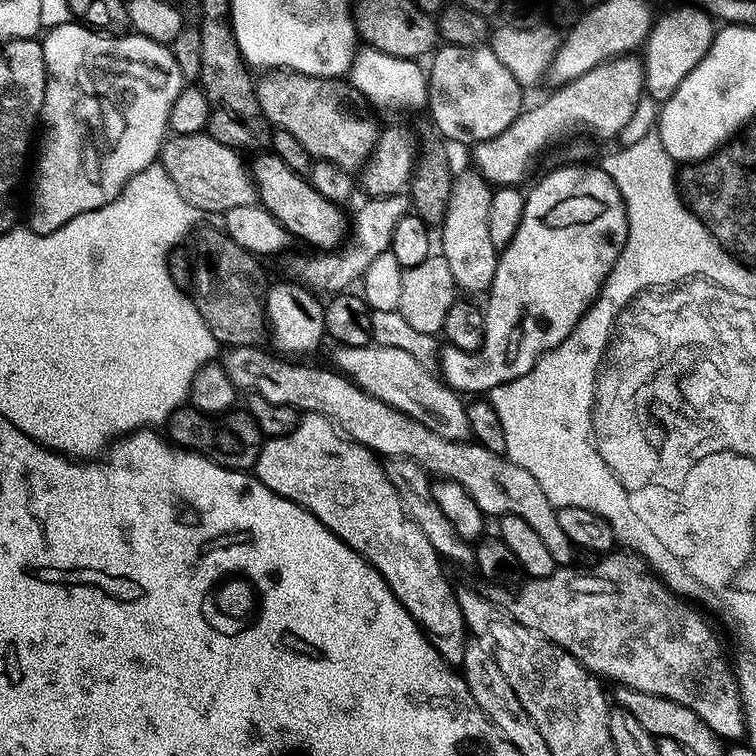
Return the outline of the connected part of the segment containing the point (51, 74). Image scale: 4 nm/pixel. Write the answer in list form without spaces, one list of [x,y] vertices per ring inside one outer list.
[[[80,22],[60,24],[58,27],[51,29],[47,35],[48,37],[45,38],[44,36],[42,40],[46,74],[48,75],[44,111],[42,113],[42,132],[44,128],[44,137],[41,140],[39,137],[38,140],[40,157],[36,160],[36,197],[32,200],[32,209],[29,210],[28,220],[26,220],[27,227],[31,228],[39,236],[45,236],[54,230],[58,230],[63,224],[70,222],[70,218],[78,218],[78,214],[86,214],[90,210],[98,210],[102,206],[114,202],[114,198],[118,198],[118,194],[122,194],[122,190],[126,187],[128,181],[137,172],[146,170],[152,164],[157,163],[162,147],[160,128],[162,130],[168,128],[170,110],[174,106],[180,91],[186,87],[184,72],[182,69],[176,68],[175,58],[172,56],[152,56],[151,50],[153,51],[153,49],[150,47],[150,41],[144,36],[98,32],[96,29],[89,28]]]

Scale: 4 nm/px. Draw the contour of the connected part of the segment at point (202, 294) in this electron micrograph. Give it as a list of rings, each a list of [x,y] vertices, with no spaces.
[[[223,227],[202,228],[195,233],[194,282],[190,293],[198,314],[202,314],[206,326],[210,326],[210,334],[214,334],[217,345],[228,344],[229,349],[259,345],[264,332],[266,336],[268,324],[268,311],[264,309],[264,268],[260,265],[263,263],[238,246]]]

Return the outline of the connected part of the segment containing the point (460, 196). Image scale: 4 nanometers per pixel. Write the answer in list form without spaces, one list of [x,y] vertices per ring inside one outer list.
[[[469,169],[460,173],[460,171],[453,177],[451,186],[450,202],[446,206],[444,221],[439,225],[438,231],[438,252],[446,258],[446,262],[450,265],[450,274],[454,274],[454,282],[456,283],[457,289],[464,294],[472,294],[468,292],[480,292],[480,294],[487,293],[488,289],[492,287],[494,282],[494,274],[498,270],[498,262],[500,257],[498,255],[498,249],[494,246],[494,242],[490,242],[490,202],[492,201],[493,189],[487,180],[481,176],[480,173]]]

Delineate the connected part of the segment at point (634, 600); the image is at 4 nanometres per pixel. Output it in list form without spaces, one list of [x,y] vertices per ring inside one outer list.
[[[616,550],[608,557],[604,576],[579,572],[576,566],[556,566],[550,574],[525,579],[525,584],[506,604],[512,619],[569,652],[587,672],[601,681],[613,680],[616,686],[682,702],[682,706],[694,710],[721,740],[739,741],[745,735],[740,686],[730,656],[724,653],[724,644],[712,629],[708,616],[695,603],[667,588],[641,556]]]

